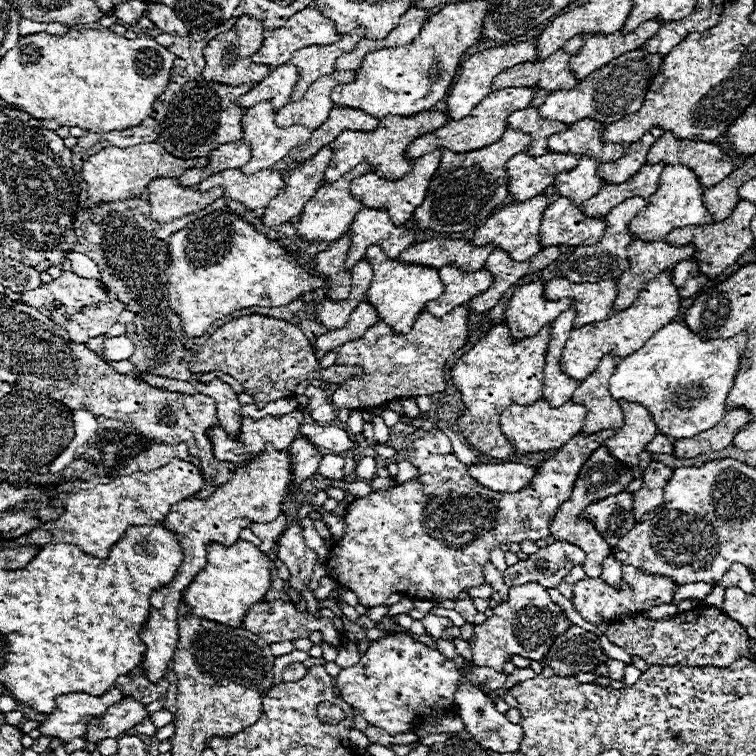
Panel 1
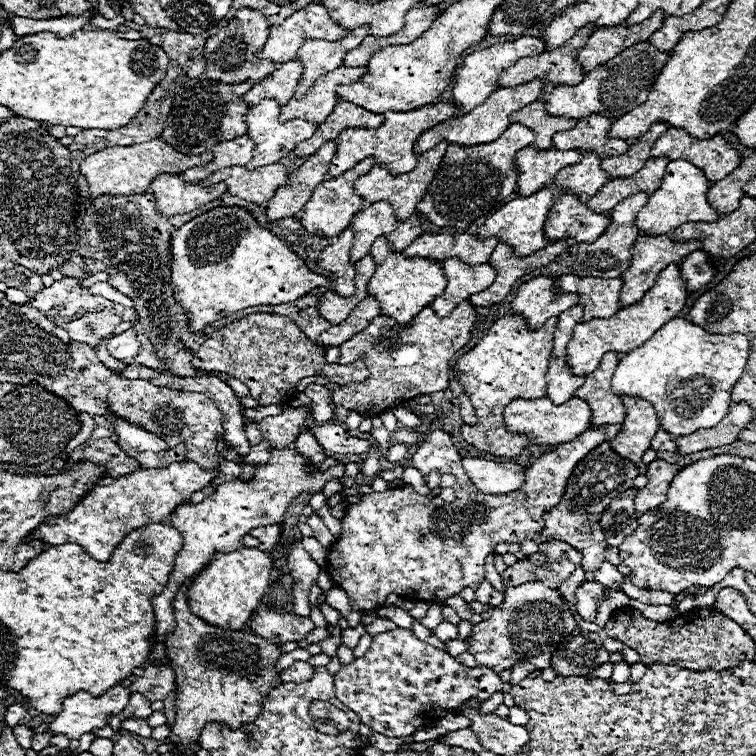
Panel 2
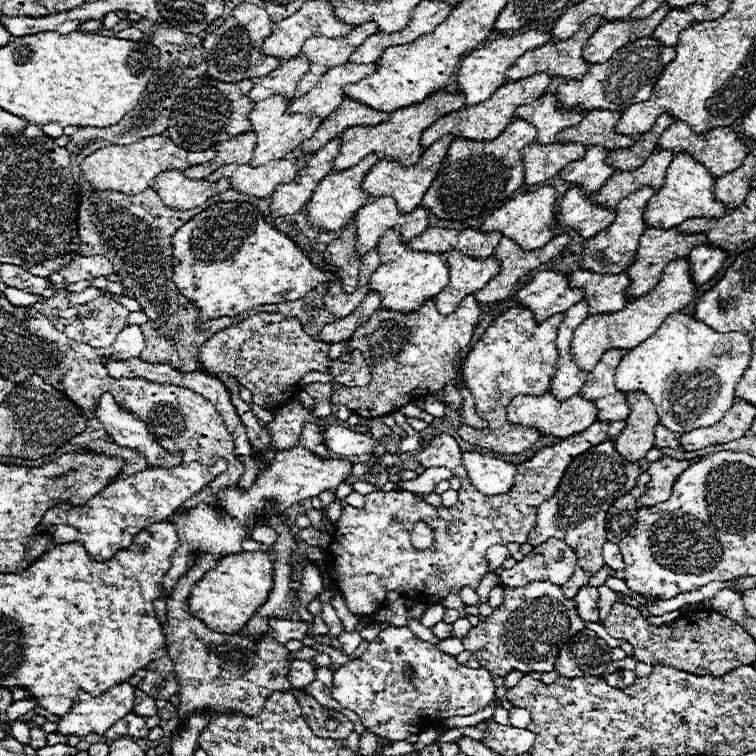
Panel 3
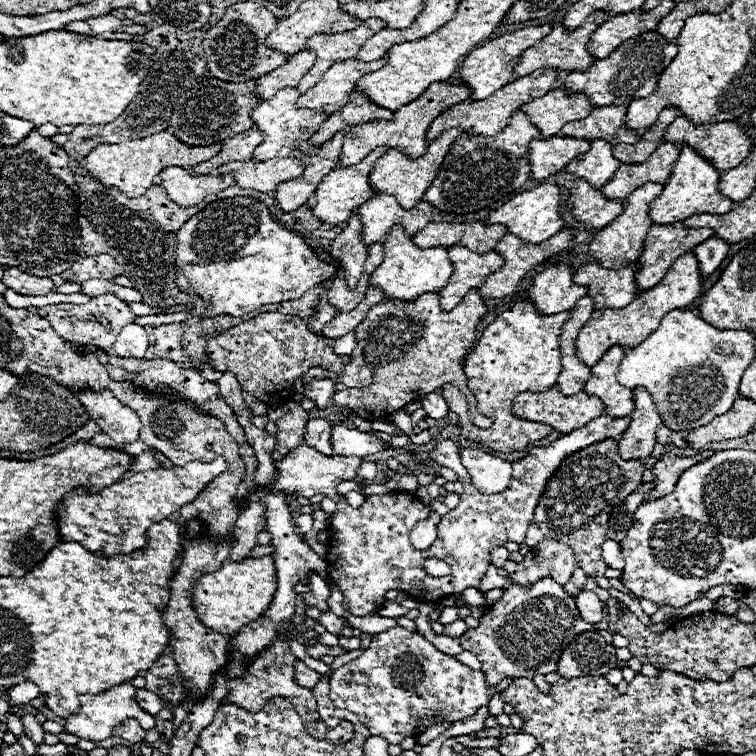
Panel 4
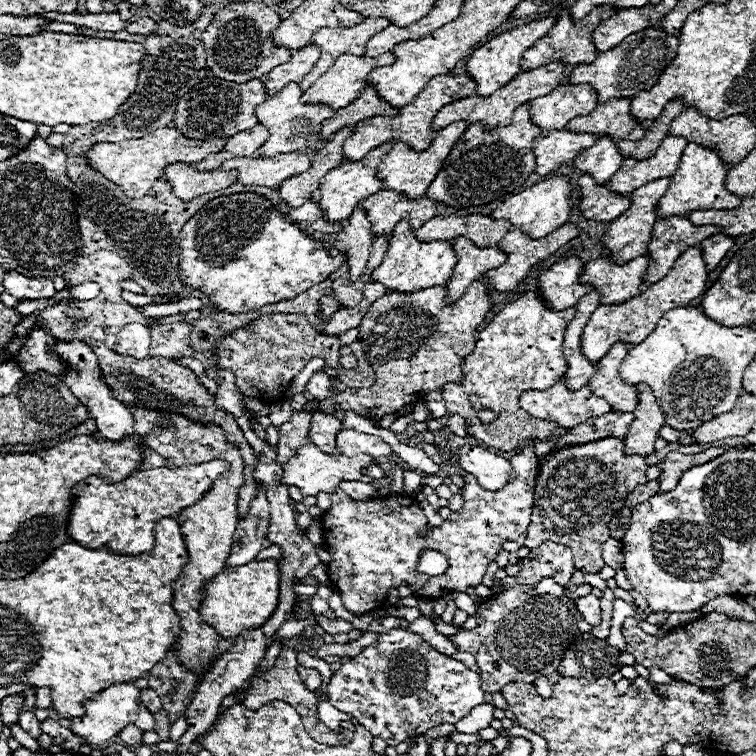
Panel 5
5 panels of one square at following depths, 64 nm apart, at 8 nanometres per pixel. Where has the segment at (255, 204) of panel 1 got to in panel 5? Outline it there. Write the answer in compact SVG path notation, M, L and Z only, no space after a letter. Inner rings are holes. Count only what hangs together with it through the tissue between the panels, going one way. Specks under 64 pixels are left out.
M290 152L274 158L232 158L220 166L220 170L238 170L238 182L246 186L276 188L286 178L298 176L310 168L310 160L304 154Z

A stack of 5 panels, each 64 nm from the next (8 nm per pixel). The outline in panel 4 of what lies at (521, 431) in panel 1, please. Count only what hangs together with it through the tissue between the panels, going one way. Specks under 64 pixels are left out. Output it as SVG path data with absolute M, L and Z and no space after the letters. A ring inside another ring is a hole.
M552 386L550 390L546 392L522 392L514 398L512 402L512 414L522 418L522 420L528 420L528 422L540 422L540 424L548 424L552 426L554 430L558 430L560 434L570 434L572 430L576 428L582 428L586 426L590 420L598 418L604 414L604 406L598 398L594 396L588 396L584 394L584 390L580 390L578 394L574 396L562 396L558 392L556 386Z

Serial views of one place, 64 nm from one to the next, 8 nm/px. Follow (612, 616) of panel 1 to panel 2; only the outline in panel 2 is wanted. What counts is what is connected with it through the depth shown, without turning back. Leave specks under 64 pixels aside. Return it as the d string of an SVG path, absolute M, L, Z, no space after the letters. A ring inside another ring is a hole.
M582 582L578 588L576 588L576 610L578 614L588 620L588 622L594 622L596 620L596 614L598 612L598 606L602 604L602 600L606 598L606 590L602 584L598 582Z

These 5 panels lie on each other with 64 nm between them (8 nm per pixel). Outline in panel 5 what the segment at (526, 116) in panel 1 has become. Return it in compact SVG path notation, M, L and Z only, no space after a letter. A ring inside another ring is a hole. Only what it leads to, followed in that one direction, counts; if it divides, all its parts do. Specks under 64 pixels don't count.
M558 86L552 94L528 102L532 124L544 132L562 130L572 118L586 116L596 108L596 92L590 86Z

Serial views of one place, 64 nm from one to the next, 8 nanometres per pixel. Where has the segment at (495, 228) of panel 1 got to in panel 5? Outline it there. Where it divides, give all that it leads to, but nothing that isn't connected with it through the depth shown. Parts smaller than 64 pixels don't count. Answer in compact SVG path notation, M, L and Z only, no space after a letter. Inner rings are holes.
M550 178L544 182L534 184L532 188L510 196L506 202L502 202L492 214L490 218L494 220L508 220L514 228L522 230L526 236L530 238L544 238L548 234L552 234L554 230L558 230L562 224L566 224L568 216L570 216L570 202L568 202L568 194L570 194L570 184L566 178Z

